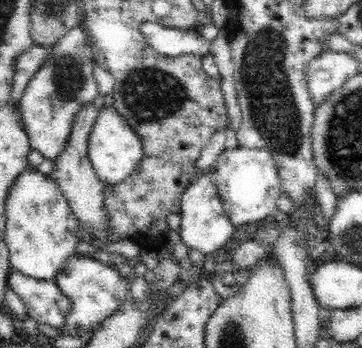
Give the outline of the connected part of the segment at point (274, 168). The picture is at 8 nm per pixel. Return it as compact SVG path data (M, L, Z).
M240 145L233 149L224 148L210 168L223 212L235 228L262 221L276 213L276 200L282 192L282 178L280 164L273 153Z

